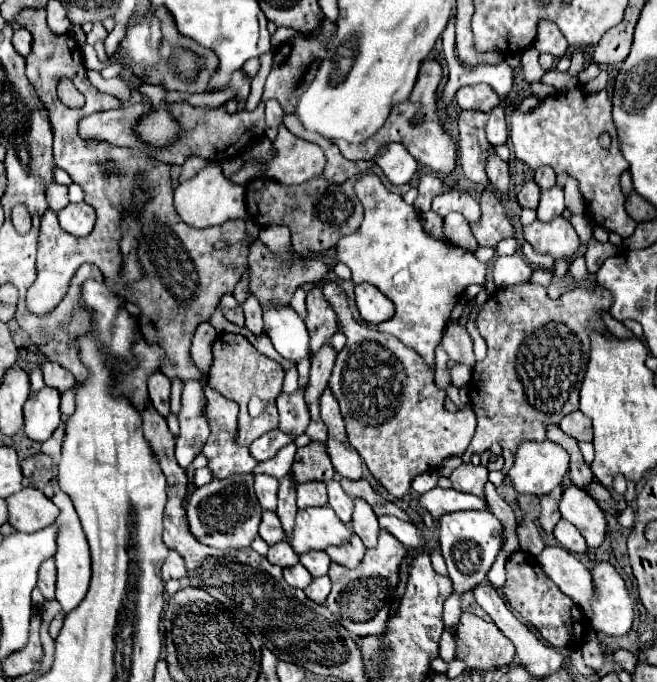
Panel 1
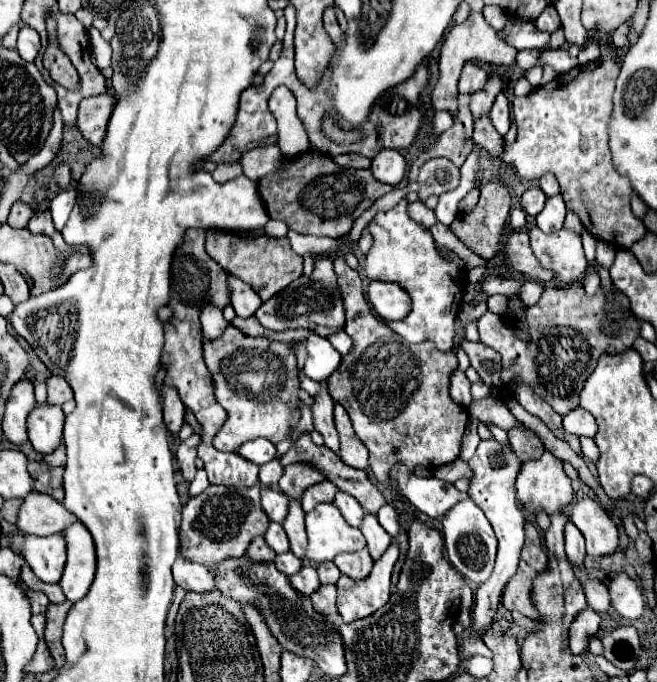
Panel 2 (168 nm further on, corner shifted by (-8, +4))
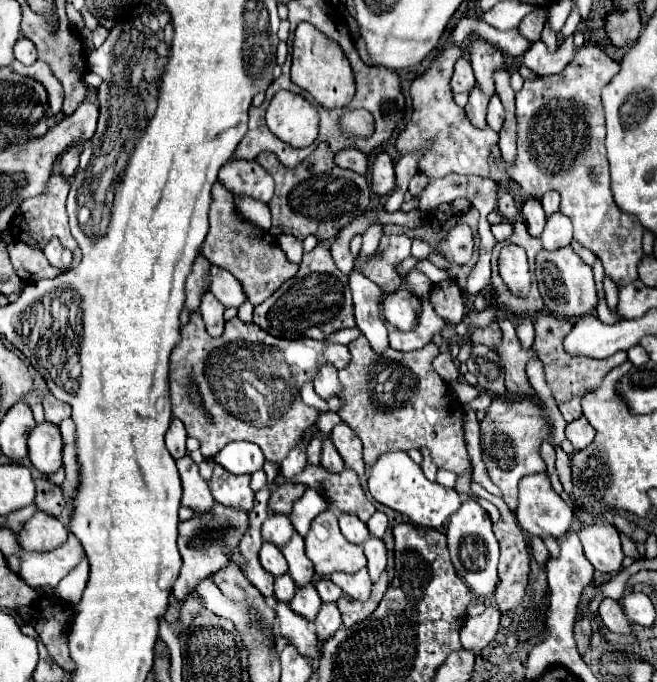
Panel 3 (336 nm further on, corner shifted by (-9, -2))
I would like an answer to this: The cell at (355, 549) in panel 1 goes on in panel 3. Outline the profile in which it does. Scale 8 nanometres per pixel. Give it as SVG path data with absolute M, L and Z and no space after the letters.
M359 570L355 574L333 574L331 580L351 598L355 600L367 600L369 594L371 594L371 580L369 580L369 574L367 570Z

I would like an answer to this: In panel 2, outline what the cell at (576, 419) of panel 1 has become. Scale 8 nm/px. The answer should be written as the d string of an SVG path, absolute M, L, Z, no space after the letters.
M574 408L568 416L564 416L564 430L576 436L588 436L594 438L596 434L596 420L594 416L584 408Z

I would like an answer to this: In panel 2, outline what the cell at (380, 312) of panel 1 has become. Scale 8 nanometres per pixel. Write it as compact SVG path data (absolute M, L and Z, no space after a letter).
M370 282L366 298L376 314L386 322L402 320L410 312L408 294L394 282Z

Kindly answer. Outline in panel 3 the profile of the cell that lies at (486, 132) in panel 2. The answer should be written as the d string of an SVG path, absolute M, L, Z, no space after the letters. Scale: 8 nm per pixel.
M475 84L473 90L469 92L469 102L465 106L465 114L469 116L471 124L477 126L477 128L485 128L485 112L487 112L487 102L489 102L489 96L481 92L481 88Z

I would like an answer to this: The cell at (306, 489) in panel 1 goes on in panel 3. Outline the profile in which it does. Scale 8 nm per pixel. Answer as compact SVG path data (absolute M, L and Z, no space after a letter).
M307 488L305 494L293 504L293 510L291 510L291 514L289 514L289 520L291 520L293 528L295 528L295 532L305 538L311 520L313 520L317 514L325 512L325 510L327 510L325 496L319 494L317 490Z

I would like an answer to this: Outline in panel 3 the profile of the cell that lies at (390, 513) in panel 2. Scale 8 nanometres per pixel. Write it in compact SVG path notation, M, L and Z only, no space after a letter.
M375 512L375 514L367 520L367 528L369 528L369 532L371 532L373 536L377 536L377 538L381 538L381 536L385 534L387 524L389 524L389 520L387 520L387 516L385 516L383 512Z

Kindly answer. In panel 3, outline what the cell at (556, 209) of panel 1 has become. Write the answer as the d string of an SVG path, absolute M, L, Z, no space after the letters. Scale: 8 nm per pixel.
M559 212L549 216L547 218L547 226L545 226L543 234L541 234L543 248L553 252L553 250L569 246L571 240L573 240L573 224L569 222L569 218L565 218Z

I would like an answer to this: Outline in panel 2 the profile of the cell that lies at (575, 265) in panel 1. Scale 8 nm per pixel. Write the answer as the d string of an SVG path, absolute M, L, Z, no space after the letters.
M588 268L588 276L584 276L584 284L582 286L584 286L588 296L592 296L600 288L600 276L596 274L594 268Z

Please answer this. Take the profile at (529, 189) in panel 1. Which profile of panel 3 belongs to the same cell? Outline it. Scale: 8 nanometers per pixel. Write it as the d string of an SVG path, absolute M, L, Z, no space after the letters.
M529 198L529 200L521 206L521 218L523 218L523 222L527 224L529 234L535 236L535 238L539 238L541 232L543 232L545 222L547 222L547 216L545 216L545 212L543 212L541 202L535 200L535 198Z

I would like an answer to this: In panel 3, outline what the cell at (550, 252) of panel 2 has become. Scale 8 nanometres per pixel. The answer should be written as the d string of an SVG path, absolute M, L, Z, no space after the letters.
M571 246L555 250L555 252L541 250L537 256L537 264L535 264L535 278L539 282L539 292L541 292L541 298L545 302L545 308L561 320L577 320L581 316L591 314L597 308L599 298L595 294L591 266L587 266L573 252Z

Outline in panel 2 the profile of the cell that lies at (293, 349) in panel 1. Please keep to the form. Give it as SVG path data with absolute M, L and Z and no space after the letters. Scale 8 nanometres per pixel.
M310 332L302 344L306 346L308 350L308 356L306 356L306 364L304 364L304 374L310 376L312 380L320 382L324 378L328 378L340 364L340 354L332 348L332 344L318 336L316 332Z

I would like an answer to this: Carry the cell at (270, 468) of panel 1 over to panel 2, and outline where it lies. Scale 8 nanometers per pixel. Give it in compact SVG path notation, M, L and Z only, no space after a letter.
M274 458L274 460L270 460L268 464L260 466L260 482L262 482L264 486L268 486L268 484L270 484L270 486L278 486L278 480L280 480L282 472L284 472L284 466L280 464L278 458Z

